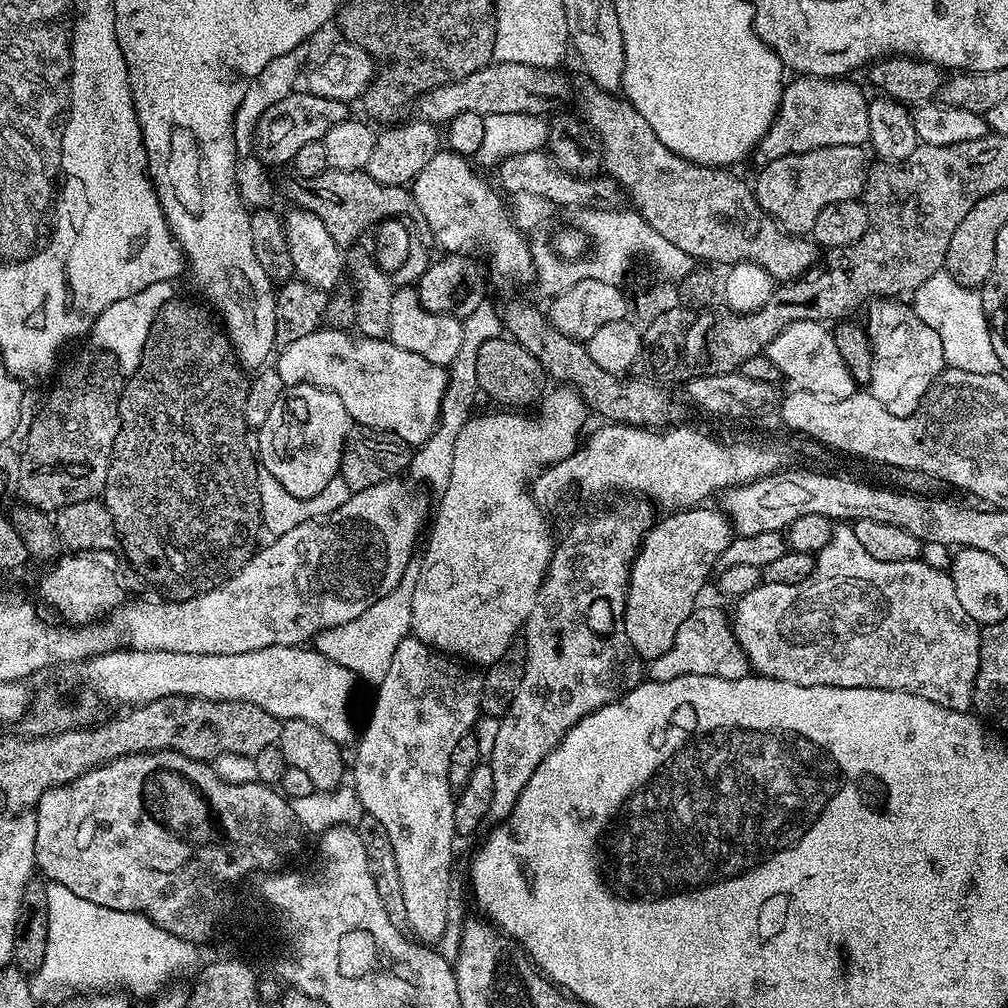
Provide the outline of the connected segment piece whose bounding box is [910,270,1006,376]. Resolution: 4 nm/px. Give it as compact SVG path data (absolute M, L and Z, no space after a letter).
M941 270L916 288L910 304L916 316L922 318L922 322L926 322L926 326L930 326L930 330L934 330L934 334L942 340L944 359L951 367L970 374L1005 375L1006 370L998 354L994 354L992 330L988 327L984 303L977 289L954 282L947 270Z

